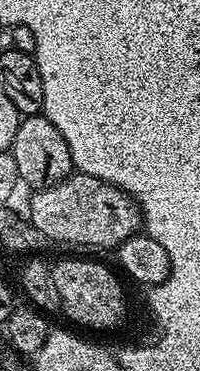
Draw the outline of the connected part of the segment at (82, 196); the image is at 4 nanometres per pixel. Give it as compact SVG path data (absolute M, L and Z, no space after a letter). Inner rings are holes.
M72 172L67 179L46 189L38 189L29 201L28 224L43 231L50 243L90 245L93 249L116 250L142 228L137 202L119 187L86 173Z

